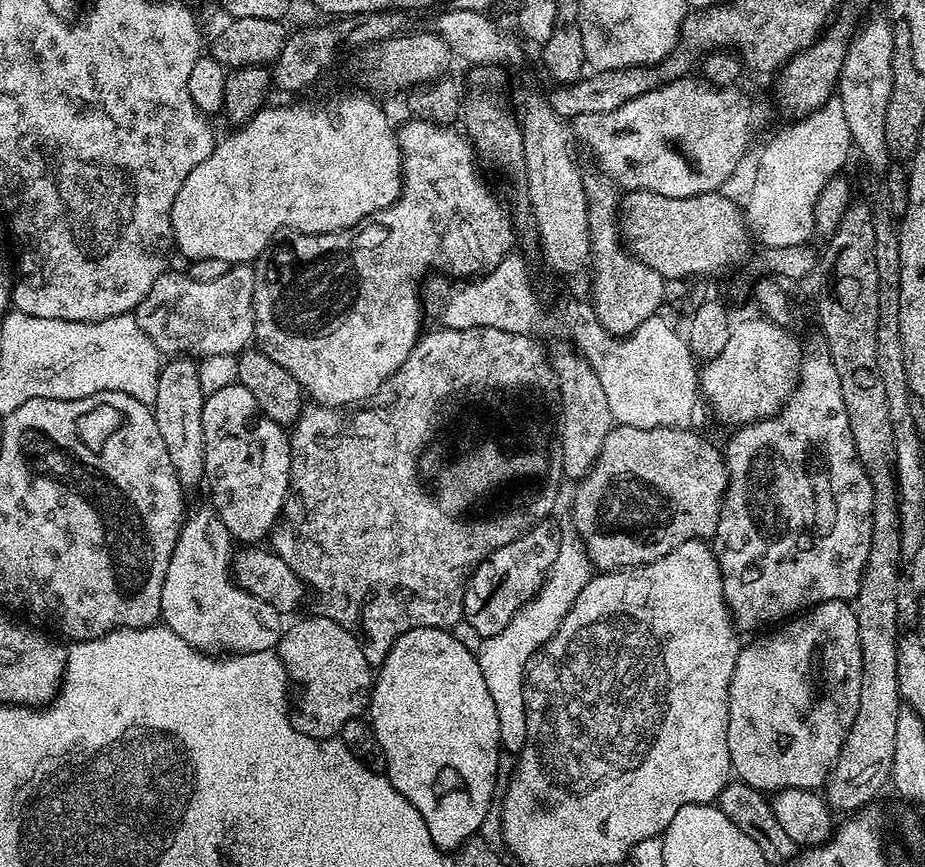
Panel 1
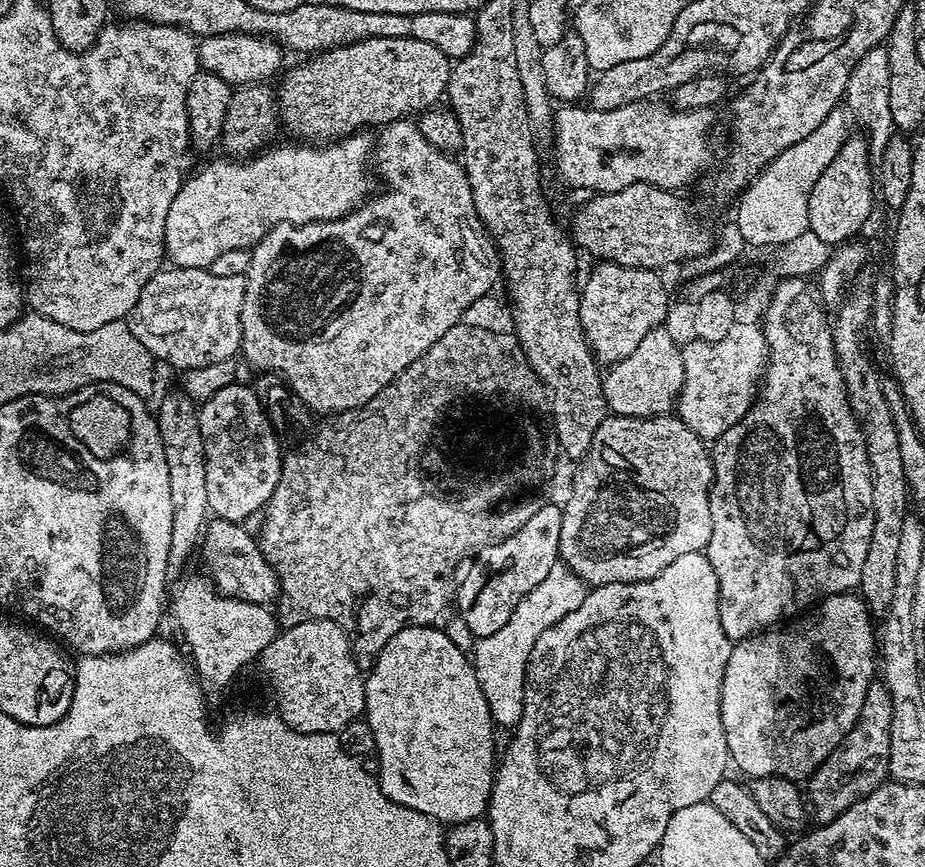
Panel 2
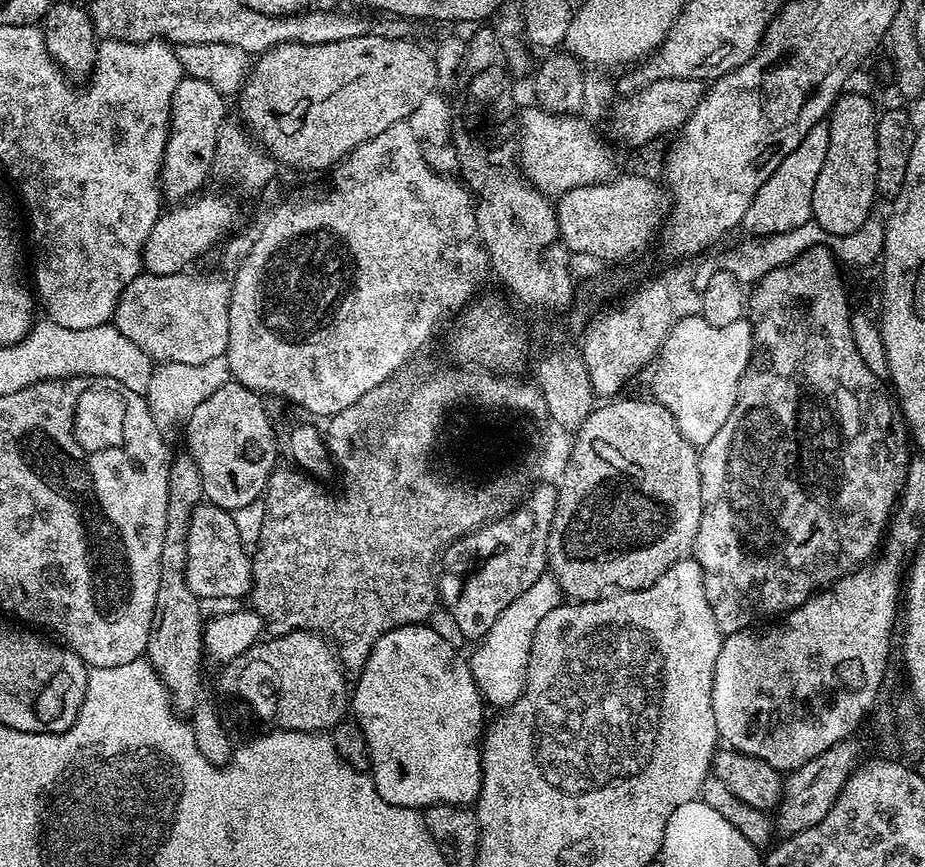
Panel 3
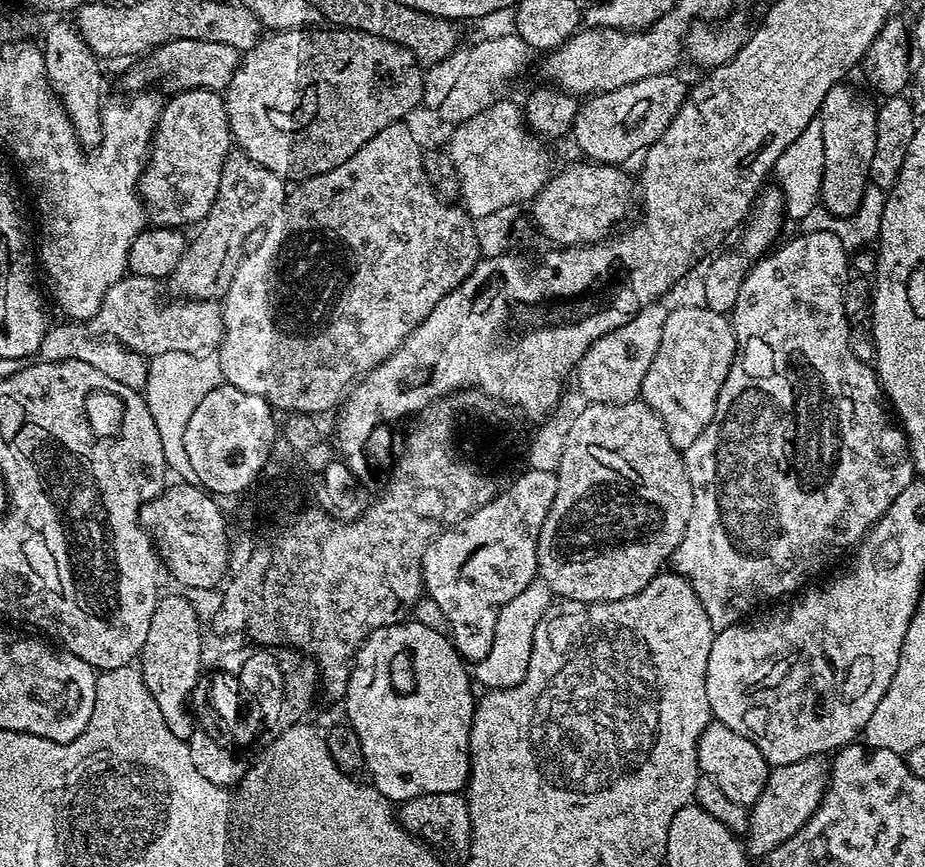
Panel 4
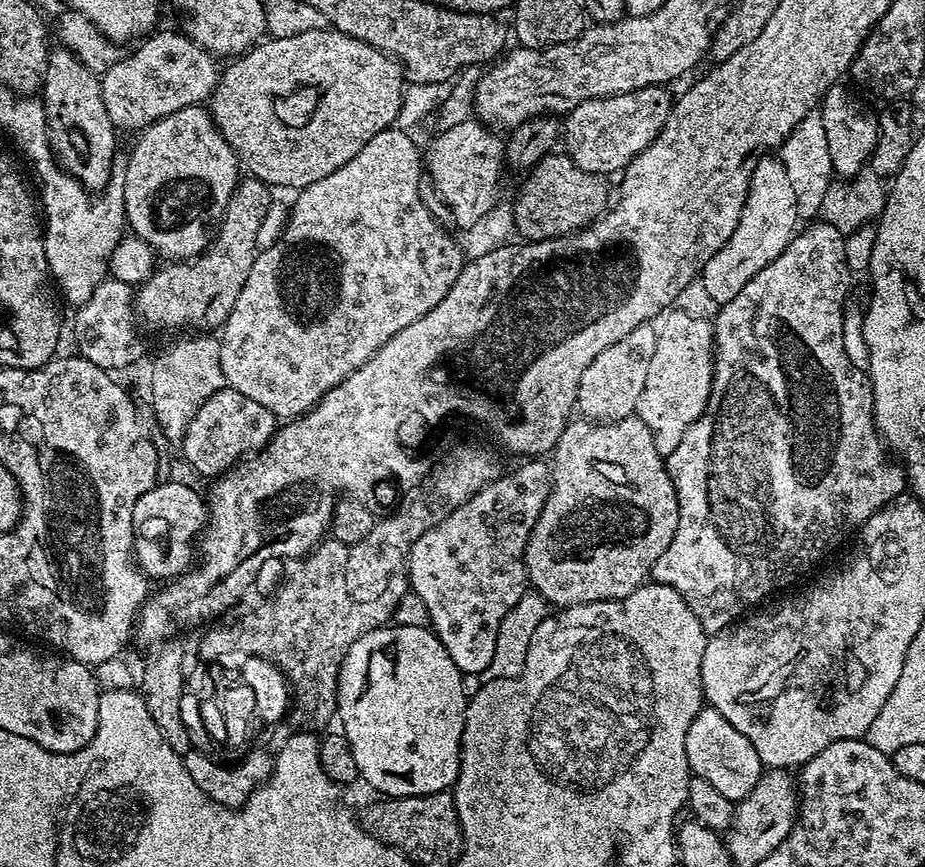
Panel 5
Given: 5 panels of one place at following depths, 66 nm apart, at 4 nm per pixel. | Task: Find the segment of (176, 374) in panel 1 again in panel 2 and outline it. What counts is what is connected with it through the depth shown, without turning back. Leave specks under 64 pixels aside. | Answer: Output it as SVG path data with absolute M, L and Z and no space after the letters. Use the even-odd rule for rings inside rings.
M183 391L172 392L160 404L160 412L155 413L165 451L166 466L169 471L170 499L173 500L173 529L170 534L170 549L166 558L166 578L168 583L177 583L185 573L185 566L196 546L199 545L203 529L209 517L208 499L206 498L205 446L202 442L200 414L197 401Z

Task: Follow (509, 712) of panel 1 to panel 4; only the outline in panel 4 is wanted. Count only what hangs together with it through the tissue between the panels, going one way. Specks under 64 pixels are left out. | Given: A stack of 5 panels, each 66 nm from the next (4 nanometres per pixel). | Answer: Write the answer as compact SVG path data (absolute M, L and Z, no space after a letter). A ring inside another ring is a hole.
M537 578L521 590L515 598L510 598L502 610L498 610L498 622L494 622L494 642L490 642L490 654L486 658L475 661L474 680L481 689L513 688L526 678L526 670L530 666L530 650L534 646L534 630L538 622L542 622L542 614L554 603L550 586Z

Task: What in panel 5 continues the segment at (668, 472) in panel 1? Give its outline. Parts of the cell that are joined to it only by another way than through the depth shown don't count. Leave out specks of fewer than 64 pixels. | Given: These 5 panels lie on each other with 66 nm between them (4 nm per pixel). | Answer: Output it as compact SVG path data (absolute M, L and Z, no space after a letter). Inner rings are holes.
M633 414L621 420L607 422L593 422L587 418L573 419L562 430L556 447L550 453L550 467L552 469L552 489L542 506L542 514L538 514L538 522L534 522L534 530L528 539L528 545L524 551L524 565L528 571L529 585L549 605L557 609L569 608L575 604L589 604L599 600L620 600L626 594L630 594L641 584L649 579L654 562L662 555L662 550L670 546L674 538L674 530L678 530L678 514L680 506L676 497L674 482L668 473L665 457L660 456L658 446L654 444L654 438L639 416Z

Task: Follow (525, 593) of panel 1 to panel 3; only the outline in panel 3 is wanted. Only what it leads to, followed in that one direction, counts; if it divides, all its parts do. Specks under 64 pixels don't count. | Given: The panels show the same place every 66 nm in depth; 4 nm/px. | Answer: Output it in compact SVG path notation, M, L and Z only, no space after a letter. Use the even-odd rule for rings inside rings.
M537 483L513 512L498 520L481 524L479 528L444 549L442 571L438 576L438 600L450 614L454 614L454 622L458 622L458 630L462 630L465 641L479 642L488 633L490 626L494 626L498 614L502 614L502 610L506 610L506 606L510 606L510 602L514 602L518 594L530 590L530 586L534 586L534 582L545 575L548 567L550 522L554 522L557 491L557 485Z

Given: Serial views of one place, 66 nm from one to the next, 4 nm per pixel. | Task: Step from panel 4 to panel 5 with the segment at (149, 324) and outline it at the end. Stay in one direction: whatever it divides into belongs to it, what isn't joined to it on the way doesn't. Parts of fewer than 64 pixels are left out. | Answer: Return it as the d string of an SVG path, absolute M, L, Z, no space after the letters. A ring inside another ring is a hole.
M106 278L86 298L86 302L75 309L72 332L76 335L75 351L94 366L105 370L128 368L135 360L144 356L144 344L136 333L138 317L134 311L134 288L126 282Z

